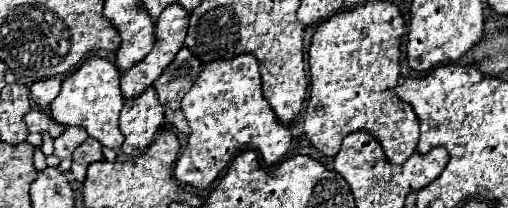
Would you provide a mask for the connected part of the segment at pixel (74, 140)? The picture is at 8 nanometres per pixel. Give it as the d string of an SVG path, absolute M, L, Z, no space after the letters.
M66 127L66 131L54 141L54 155L64 159L74 153L74 149L86 139L88 135L80 127Z

